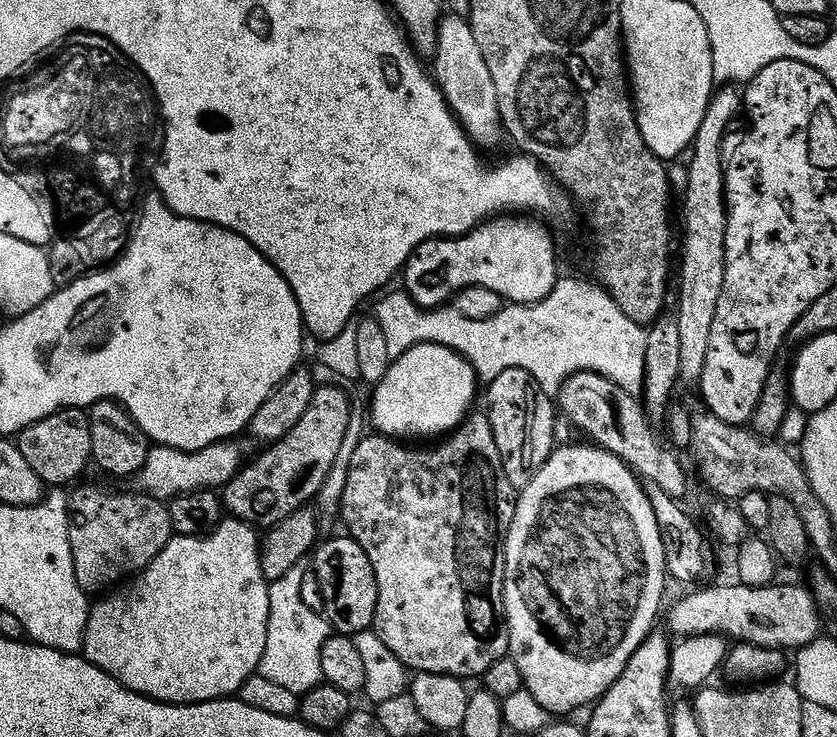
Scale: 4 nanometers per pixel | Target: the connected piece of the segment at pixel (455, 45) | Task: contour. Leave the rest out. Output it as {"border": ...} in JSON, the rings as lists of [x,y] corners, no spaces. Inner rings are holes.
{"border":[[[451,12],[441,17],[438,46],[432,63],[434,79],[443,91],[444,100],[451,106],[452,112],[477,149],[492,150],[504,142],[506,133],[498,106],[497,86],[487,69],[485,54],[479,49],[471,21],[467,17]]]}

